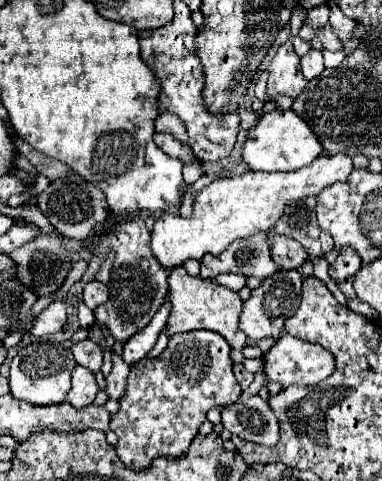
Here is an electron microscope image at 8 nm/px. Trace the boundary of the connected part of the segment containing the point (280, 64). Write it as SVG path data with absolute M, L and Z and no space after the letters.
M287 40L275 54L269 64L269 80L267 80L267 100L275 100L277 94L285 94L297 98L305 88L307 80L301 74L299 56L293 50L291 40Z

